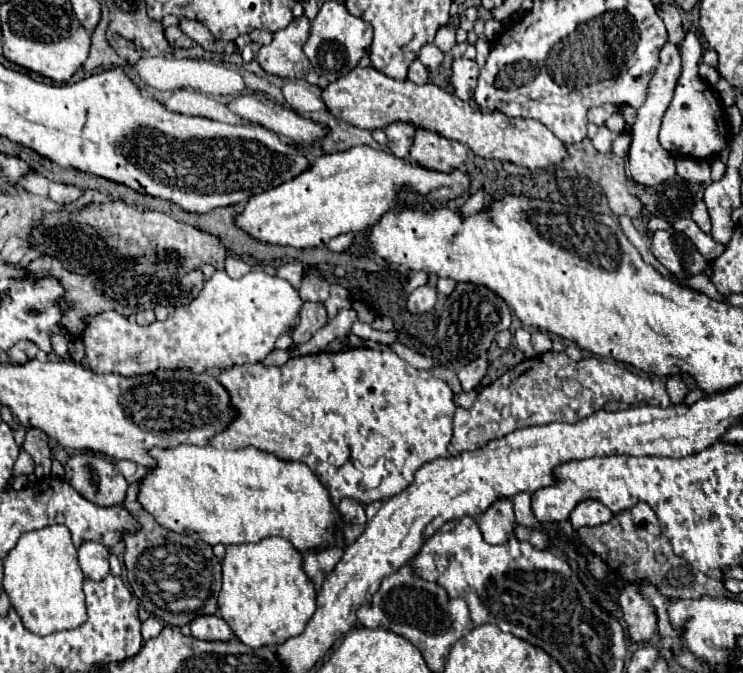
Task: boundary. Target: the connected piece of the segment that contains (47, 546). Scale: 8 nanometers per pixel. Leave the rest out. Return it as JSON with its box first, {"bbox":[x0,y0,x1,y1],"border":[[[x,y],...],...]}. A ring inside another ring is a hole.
{"bbox":[3,525,85,635],"border":[[[51,525],[21,535],[5,559],[3,589],[19,613],[23,625],[35,635],[75,629],[85,623],[85,595],[81,589],[85,575],[77,563],[77,547],[65,525]]]}

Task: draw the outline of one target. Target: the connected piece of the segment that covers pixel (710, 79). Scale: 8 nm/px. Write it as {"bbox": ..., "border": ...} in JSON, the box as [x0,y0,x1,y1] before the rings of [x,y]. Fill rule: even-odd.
{"bbox":[699,63,721,87],"border":[[[701,63],[701,65],[699,65],[699,75],[701,75],[701,79],[703,79],[705,83],[709,83],[711,87],[715,87],[715,85],[717,85],[717,81],[721,79],[721,77],[719,77],[719,73],[717,73],[717,69],[715,69],[715,67],[711,67],[711,65],[705,65],[705,63]]]}

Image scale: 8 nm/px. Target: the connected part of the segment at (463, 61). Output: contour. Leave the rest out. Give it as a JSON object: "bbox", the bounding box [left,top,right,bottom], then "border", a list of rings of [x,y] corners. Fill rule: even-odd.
{"bbox":[451,57,479,101],"border":[[[457,57],[453,59],[453,75],[451,75],[451,85],[455,87],[455,95],[463,101],[469,101],[473,95],[473,89],[477,85],[479,77],[479,67],[475,59],[467,57]]]}

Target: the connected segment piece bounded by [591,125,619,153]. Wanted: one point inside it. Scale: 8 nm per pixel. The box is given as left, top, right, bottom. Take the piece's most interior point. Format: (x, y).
(603, 141)

